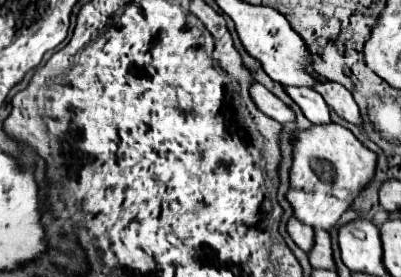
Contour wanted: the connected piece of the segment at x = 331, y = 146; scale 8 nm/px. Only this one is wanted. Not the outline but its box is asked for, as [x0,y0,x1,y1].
[286,125,378,231]

